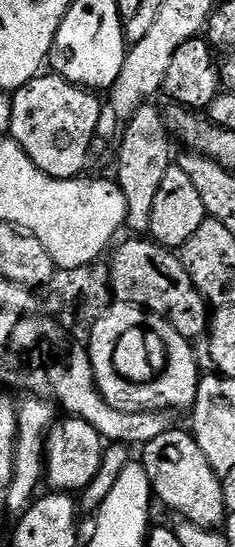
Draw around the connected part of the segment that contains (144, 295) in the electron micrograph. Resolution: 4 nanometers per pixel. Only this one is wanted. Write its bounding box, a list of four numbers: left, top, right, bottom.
[108,238,208,340]

